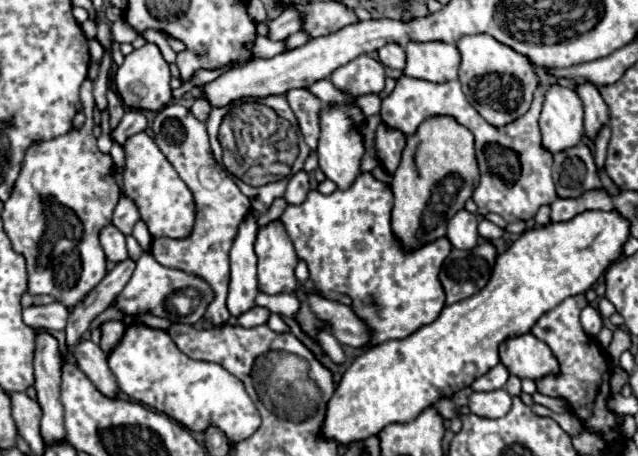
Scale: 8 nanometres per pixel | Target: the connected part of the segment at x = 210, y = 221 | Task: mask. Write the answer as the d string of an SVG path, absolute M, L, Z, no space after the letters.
M167 104L161 108L153 122L155 144L179 172L181 180L193 192L197 204L197 218L193 234L183 240L173 238L155 238L151 244L151 254L163 266L179 268L189 274L197 274L207 280L215 292L215 300L209 304L205 312L205 320L213 326L221 326L229 320L227 312L227 284L229 284L229 248L237 236L237 228L241 220L251 212L251 202L245 194L241 194L239 186L233 182L229 172L215 162L209 148L209 138L205 124L199 122L185 106Z

